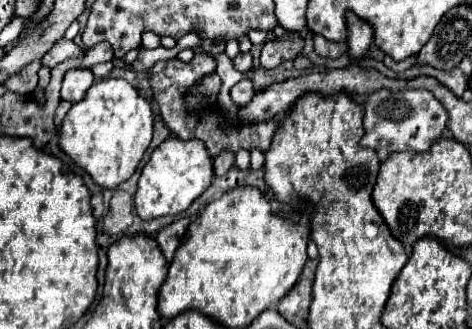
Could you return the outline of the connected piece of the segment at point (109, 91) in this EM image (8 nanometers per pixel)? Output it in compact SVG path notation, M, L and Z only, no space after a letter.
M101 79L93 83L85 97L65 115L59 131L59 147L75 165L83 167L97 185L115 189L135 173L151 143L151 135L153 111L149 101L125 79Z

